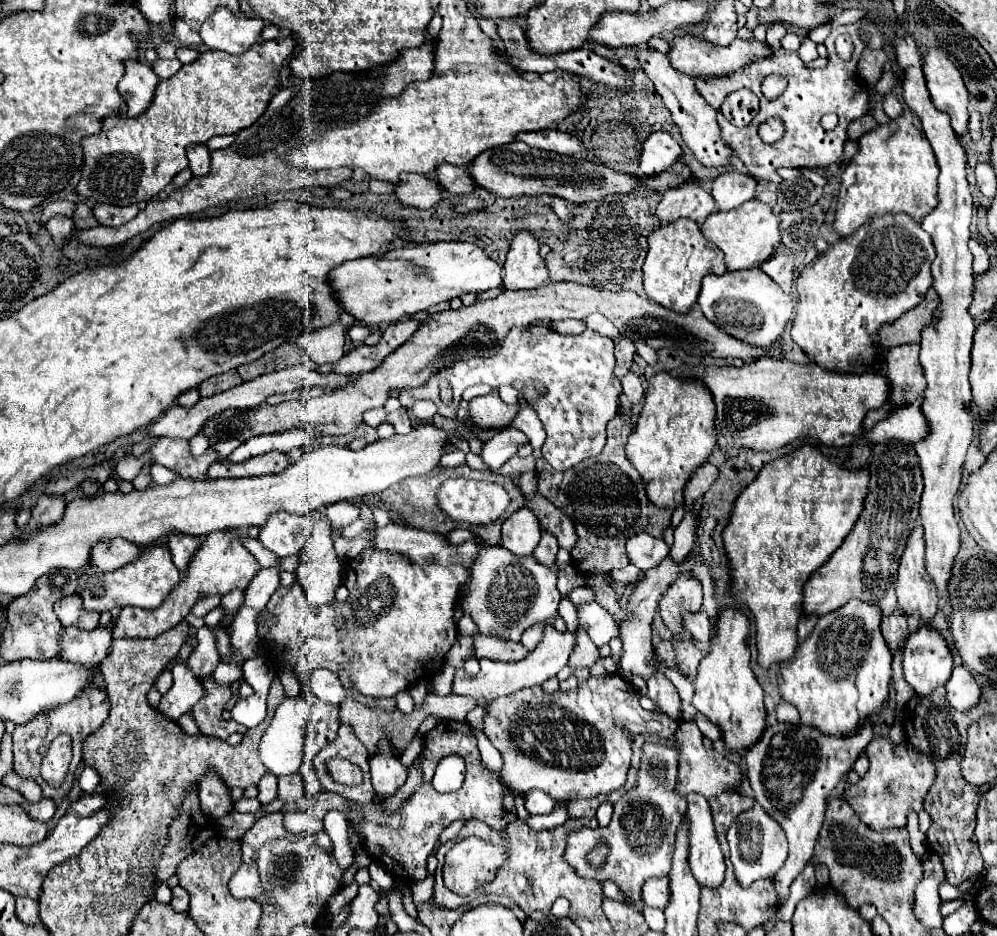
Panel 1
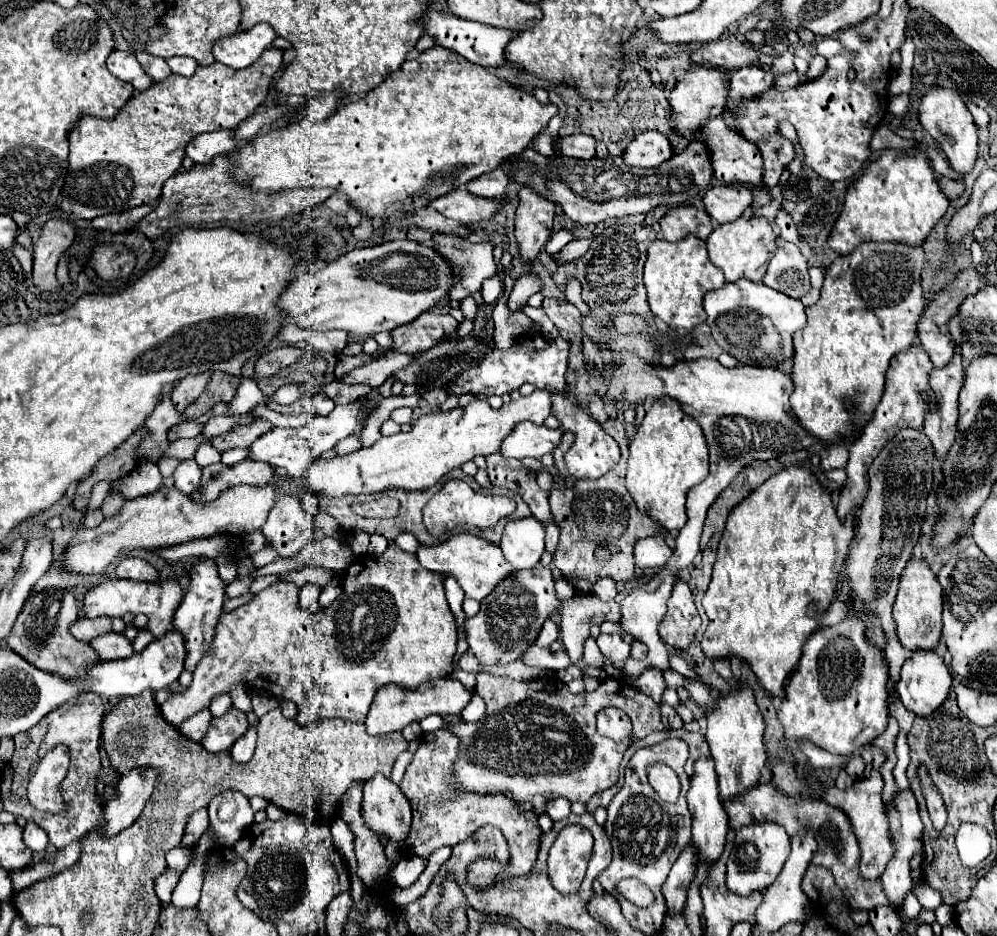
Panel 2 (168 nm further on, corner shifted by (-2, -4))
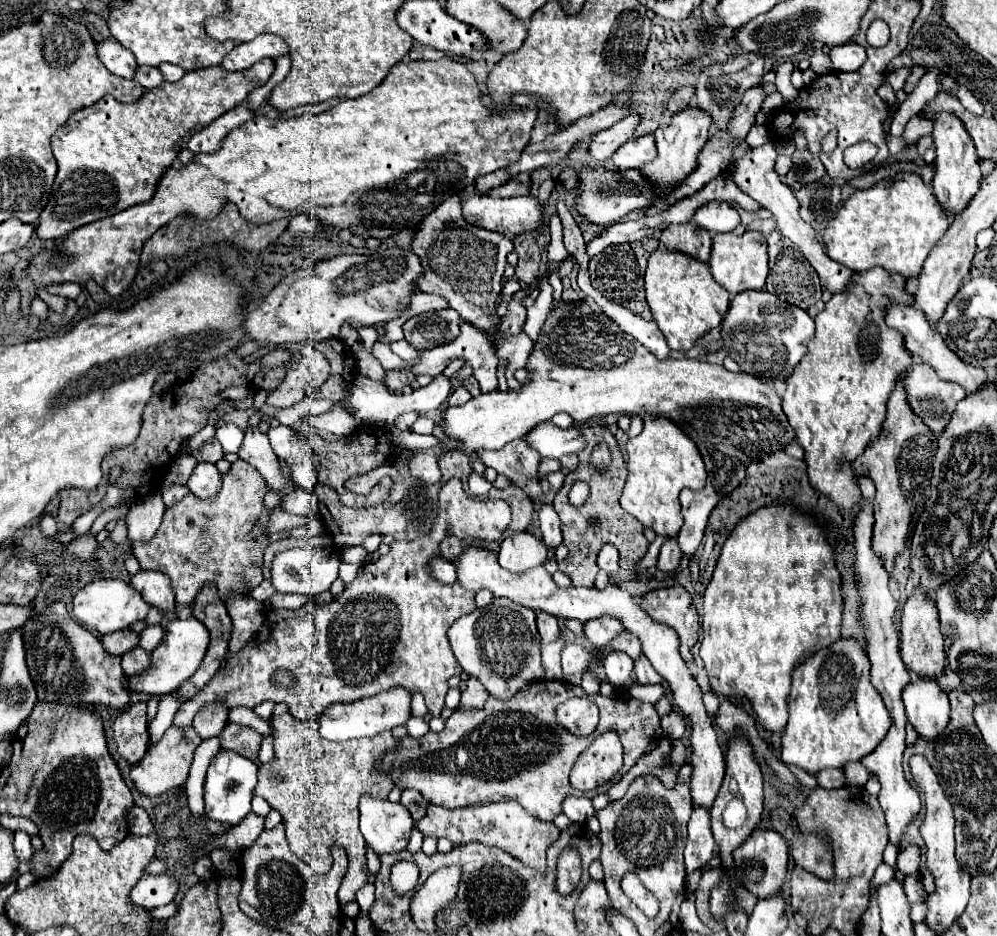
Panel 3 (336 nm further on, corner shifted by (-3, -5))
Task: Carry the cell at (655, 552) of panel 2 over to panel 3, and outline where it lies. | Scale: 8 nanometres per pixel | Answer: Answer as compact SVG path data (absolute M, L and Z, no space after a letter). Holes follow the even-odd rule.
M668 540L662 548L660 548L660 554L658 554L658 562L656 562L656 568L662 570L662 572L670 572L674 570L678 564L680 564L680 548L676 544L676 540Z

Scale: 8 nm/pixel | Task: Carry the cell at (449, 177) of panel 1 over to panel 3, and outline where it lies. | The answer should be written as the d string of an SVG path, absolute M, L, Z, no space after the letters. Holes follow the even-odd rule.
M516 174L514 178L510 178L510 182L498 186L496 190L490 190L488 196L498 196L498 198L512 198L512 196L520 196L520 194L528 194L528 186L530 186L530 174Z

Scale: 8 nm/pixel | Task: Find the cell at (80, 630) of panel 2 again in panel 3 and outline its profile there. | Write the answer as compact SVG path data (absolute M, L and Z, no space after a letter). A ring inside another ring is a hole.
M128 628L126 630L116 630L114 634L100 636L100 642L102 642L102 646L106 646L108 654L120 656L120 654L132 650L138 644L138 634L128 630Z

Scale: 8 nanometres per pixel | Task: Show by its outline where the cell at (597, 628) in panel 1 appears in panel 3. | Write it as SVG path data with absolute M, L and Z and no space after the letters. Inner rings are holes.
M612 650L610 654L604 654L606 680L612 686L624 686L632 678L632 668L634 668L634 662L626 654L616 650Z

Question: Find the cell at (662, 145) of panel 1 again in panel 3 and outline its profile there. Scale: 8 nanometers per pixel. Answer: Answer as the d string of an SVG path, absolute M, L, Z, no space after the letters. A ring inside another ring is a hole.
M640 136L622 144L614 152L612 160L618 170L628 170L628 168L640 168L646 162L652 162L656 156L658 156L658 150L656 150L654 136Z

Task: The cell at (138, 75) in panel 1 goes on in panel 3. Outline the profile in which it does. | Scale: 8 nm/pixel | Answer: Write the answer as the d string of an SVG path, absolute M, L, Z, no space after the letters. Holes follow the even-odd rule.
M116 40L98 42L98 56L112 74L126 78L126 80L134 78L134 70L138 68L138 62L134 54L130 54L120 42Z

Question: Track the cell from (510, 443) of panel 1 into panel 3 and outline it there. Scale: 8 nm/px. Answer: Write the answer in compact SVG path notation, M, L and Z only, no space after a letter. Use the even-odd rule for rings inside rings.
M540 422L534 430L530 430L530 434L526 434L524 440L542 458L560 458L584 448L584 438L576 426L562 430L550 422Z

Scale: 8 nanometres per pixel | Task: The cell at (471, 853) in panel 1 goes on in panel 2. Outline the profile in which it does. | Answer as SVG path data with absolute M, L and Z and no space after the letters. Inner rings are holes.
M435 731L435 733L427 733L421 739L419 749L415 751L413 759L409 765L417 765L417 775L409 775L409 777L417 777L419 779L419 809L415 809L415 817L411 823L411 835L407 837L403 851L411 851L415 855L421 857L429 857L435 849L443 847L443 845L457 845L465 839L469 839L477 829L485 827L485 825L495 825L501 829L501 833L505 835L507 843L509 843L509 851L511 851L511 865L507 869L501 869L495 861L479 861L475 863L475 867L469 869L469 883L473 885L473 889L487 889L503 883L509 879L511 875L525 875L531 871L531 867L537 861L537 851L539 851L539 841L541 841L541 829L537 823L537 815L533 811L523 811L519 805L516 805L505 795L475 795L475 793L449 793L445 781L447 781L447 765L453 765L453 761L457 759L457 749L459 749L459 741L447 733L447 731Z

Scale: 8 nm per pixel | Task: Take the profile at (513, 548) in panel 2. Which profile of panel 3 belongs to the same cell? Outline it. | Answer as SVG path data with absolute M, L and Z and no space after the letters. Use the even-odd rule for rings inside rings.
M524 530L518 534L510 534L502 540L498 562L510 572L526 572L528 568L544 564L548 558L546 544L540 536Z

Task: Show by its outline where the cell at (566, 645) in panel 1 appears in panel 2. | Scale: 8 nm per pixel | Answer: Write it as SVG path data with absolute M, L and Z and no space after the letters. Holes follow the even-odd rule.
M445 677L441 681L425 683L413 691L403 689L399 685L385 685L373 697L373 703L371 703L367 717L365 717L365 729L369 735L383 735L383 733L391 733L391 731L401 731L409 723L419 721L431 713L437 713L437 715L461 713L467 707L467 703L471 701L471 695L473 695L473 691L467 691L453 677Z

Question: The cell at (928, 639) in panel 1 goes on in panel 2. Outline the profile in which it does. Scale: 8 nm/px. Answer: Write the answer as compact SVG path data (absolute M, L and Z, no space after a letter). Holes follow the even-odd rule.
M933 651L913 653L911 659L907 659L901 667L901 679L897 683L897 693L901 697L901 703L909 711L913 711L917 717L927 717L935 709L939 709L943 705L943 701L949 697L951 683L953 683L953 675L949 673L949 667L937 653L933 653Z

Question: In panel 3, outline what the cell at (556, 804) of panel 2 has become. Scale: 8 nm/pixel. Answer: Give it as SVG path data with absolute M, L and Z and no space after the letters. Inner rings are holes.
M566 798L562 812L572 820L572 822L586 822L588 818L592 818L596 812L592 808L590 798Z

